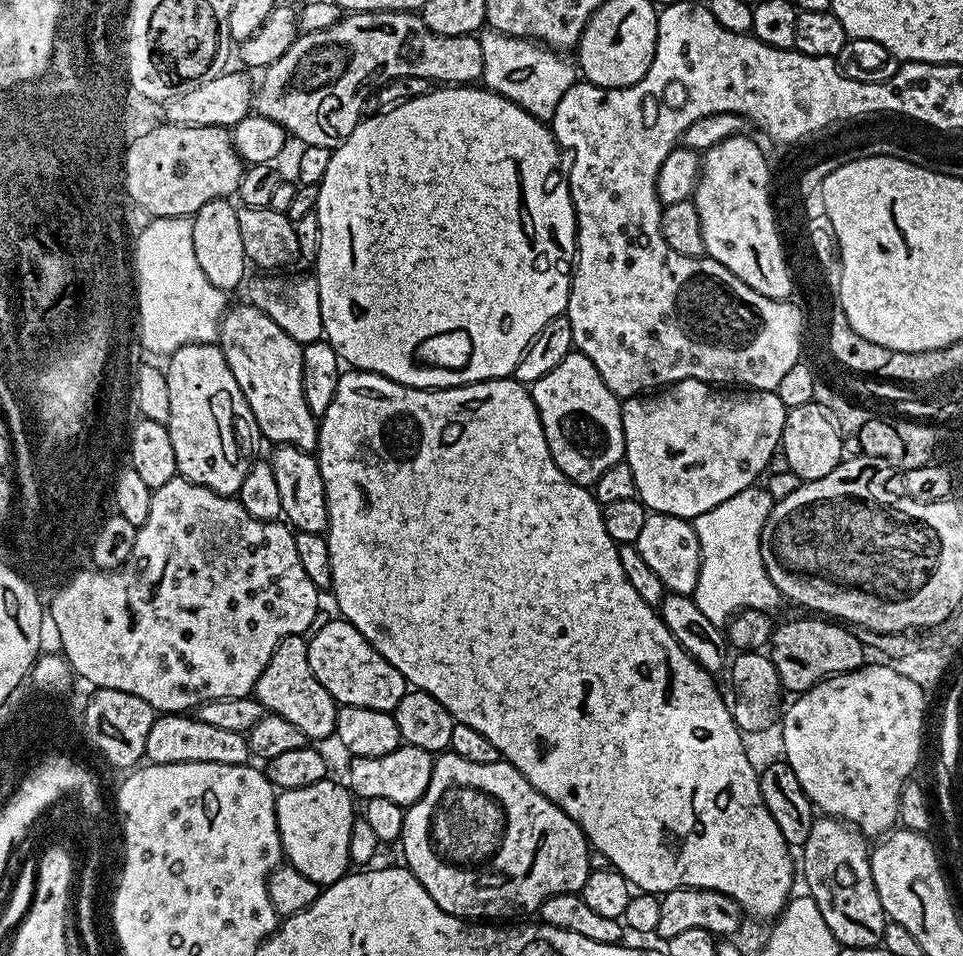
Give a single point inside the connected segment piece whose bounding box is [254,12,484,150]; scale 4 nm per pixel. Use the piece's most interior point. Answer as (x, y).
(316, 90)

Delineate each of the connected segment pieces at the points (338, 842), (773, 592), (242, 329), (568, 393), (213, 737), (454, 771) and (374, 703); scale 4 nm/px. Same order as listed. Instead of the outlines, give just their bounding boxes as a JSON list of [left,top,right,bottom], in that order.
[[276,778,354,886],[692,484,781,626],[218,302,318,453],[530,350,624,486],[145,714,250,764],[398,750,590,922],[308,618,406,713]]

